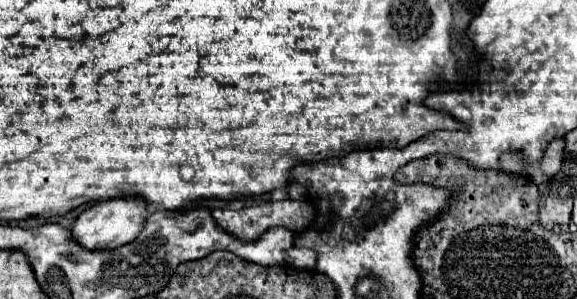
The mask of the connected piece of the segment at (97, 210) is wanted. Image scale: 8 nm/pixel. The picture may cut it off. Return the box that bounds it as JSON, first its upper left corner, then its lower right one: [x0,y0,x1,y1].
[70,198,146,250]

